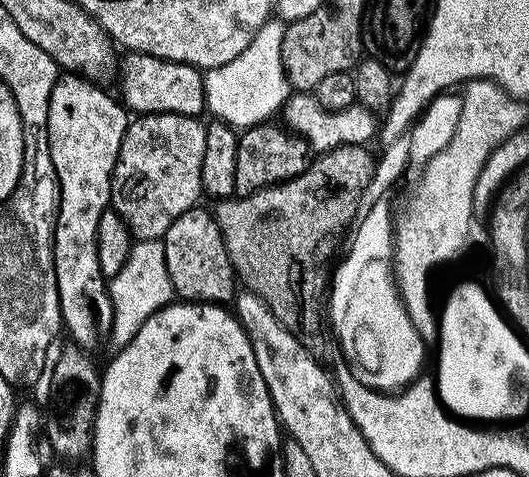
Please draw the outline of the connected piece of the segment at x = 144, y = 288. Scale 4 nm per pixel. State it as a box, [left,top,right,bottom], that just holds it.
[109,238,173,348]

